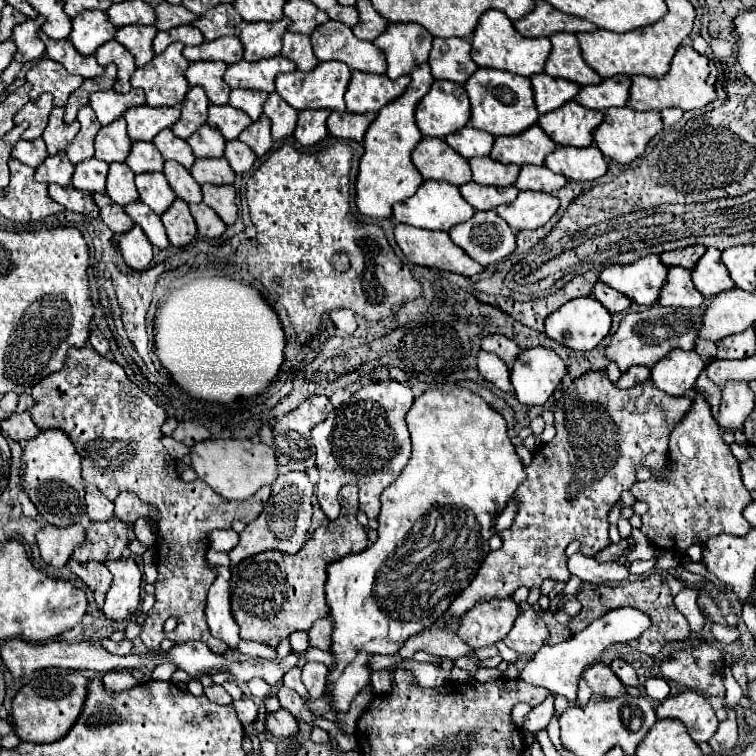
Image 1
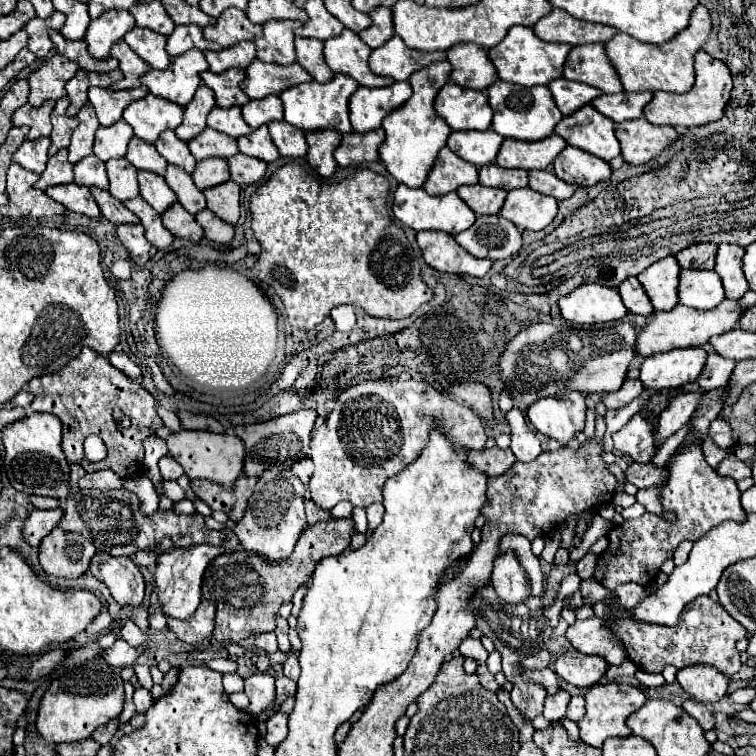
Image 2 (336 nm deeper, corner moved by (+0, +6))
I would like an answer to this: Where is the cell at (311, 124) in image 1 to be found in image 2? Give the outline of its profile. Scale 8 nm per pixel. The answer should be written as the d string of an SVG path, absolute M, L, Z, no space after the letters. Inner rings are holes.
M306 134L308 144L308 164L316 170L316 174L330 178L336 172L334 150L340 146L340 134Z

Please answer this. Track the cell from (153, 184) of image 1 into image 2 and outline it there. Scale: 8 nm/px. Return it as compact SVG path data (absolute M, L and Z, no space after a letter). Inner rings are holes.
M138 172L138 182L140 182L140 196L158 212L166 212L174 202L174 192L170 186L166 186L166 180L154 172Z

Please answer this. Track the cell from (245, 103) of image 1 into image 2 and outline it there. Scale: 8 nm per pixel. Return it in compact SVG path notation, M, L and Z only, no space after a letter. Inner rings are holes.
M274 96L274 98L264 98L262 102L250 100L248 104L242 106L242 116L244 116L244 122L246 122L252 130L256 130L258 126L268 124L268 122L282 120L282 116L284 116L282 100L280 100L278 96Z

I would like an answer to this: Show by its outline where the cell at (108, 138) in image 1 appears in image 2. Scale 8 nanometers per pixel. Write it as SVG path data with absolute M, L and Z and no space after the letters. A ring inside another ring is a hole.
M118 120L116 124L108 128L100 126L96 132L96 140L94 140L94 156L100 158L102 162L110 158L122 158L126 154L126 148L132 136L134 132L124 120Z

